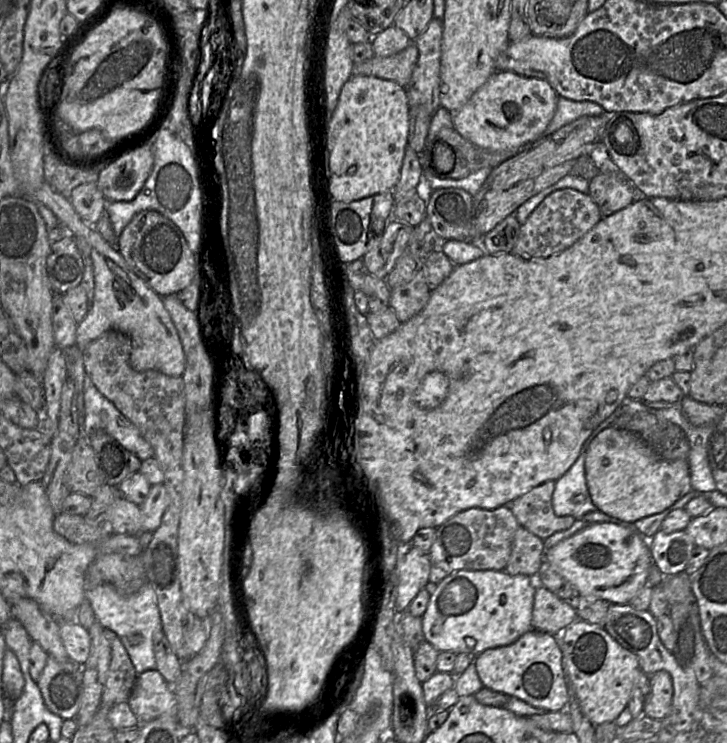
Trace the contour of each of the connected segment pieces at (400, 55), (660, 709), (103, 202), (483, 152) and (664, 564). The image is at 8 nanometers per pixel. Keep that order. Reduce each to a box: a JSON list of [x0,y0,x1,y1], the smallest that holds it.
[[371,41,418,87],[643,670,673,720],[69,183,107,227],[436,128,531,179],[649,529,696,576]]

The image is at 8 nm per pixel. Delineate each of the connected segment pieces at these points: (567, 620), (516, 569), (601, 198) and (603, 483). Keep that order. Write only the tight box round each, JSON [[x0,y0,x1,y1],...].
[[532,585,578,636],[504,525,544,578],[589,172,639,217],[585,426,692,523]]

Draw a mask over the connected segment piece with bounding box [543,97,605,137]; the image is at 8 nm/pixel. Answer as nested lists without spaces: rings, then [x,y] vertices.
[[[560,97],[553,118],[548,124],[543,137],[549,136],[562,126],[571,123],[581,116],[597,116],[605,111],[602,106],[593,101],[576,101]]]

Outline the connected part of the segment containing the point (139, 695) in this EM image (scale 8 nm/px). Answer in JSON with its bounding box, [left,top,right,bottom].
[127,669,177,723]

